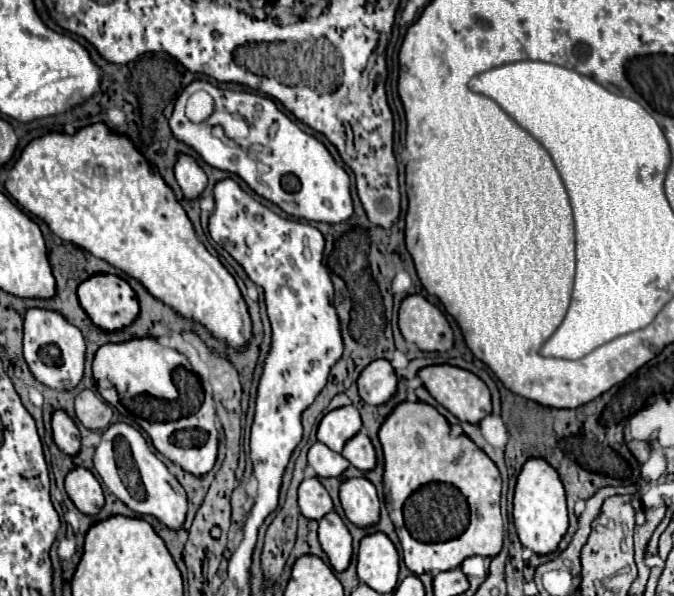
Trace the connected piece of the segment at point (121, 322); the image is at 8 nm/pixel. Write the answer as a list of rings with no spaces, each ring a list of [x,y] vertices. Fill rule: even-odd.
[[[92,275],[80,283],[78,299],[92,323],[104,331],[118,331],[138,315],[136,293],[118,275]]]

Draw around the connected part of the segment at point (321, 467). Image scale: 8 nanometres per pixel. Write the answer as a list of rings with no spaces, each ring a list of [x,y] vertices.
[[[316,441],[308,449],[308,465],[316,471],[318,477],[340,477],[348,469],[350,463],[340,453],[332,451],[324,443]]]

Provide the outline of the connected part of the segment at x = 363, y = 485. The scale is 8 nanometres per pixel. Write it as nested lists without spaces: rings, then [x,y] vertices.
[[[350,477],[340,481],[340,501],[346,517],[358,525],[368,527],[378,523],[380,499],[374,485],[366,477]]]

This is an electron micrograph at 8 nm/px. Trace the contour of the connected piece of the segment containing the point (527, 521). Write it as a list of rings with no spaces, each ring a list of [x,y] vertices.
[[[530,457],[518,475],[514,491],[514,525],[522,545],[530,547],[538,555],[552,553],[568,529],[568,511],[564,485],[558,477],[558,471],[544,461],[542,457]]]

